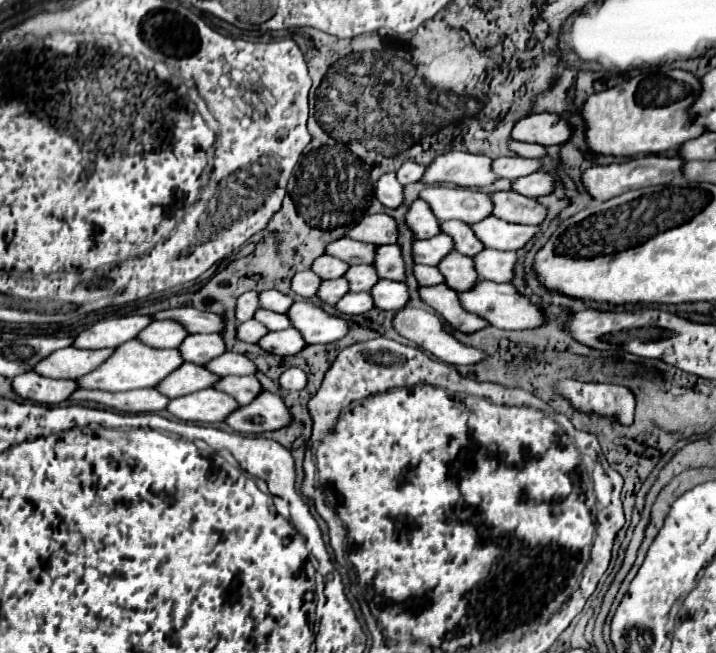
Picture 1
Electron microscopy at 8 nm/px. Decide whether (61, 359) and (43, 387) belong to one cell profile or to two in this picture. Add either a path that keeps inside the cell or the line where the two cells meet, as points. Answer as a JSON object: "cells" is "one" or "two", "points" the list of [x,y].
{"cells":"two","points":[[35,371],[38,374],[44,375],[48,378],[77,380]]}

